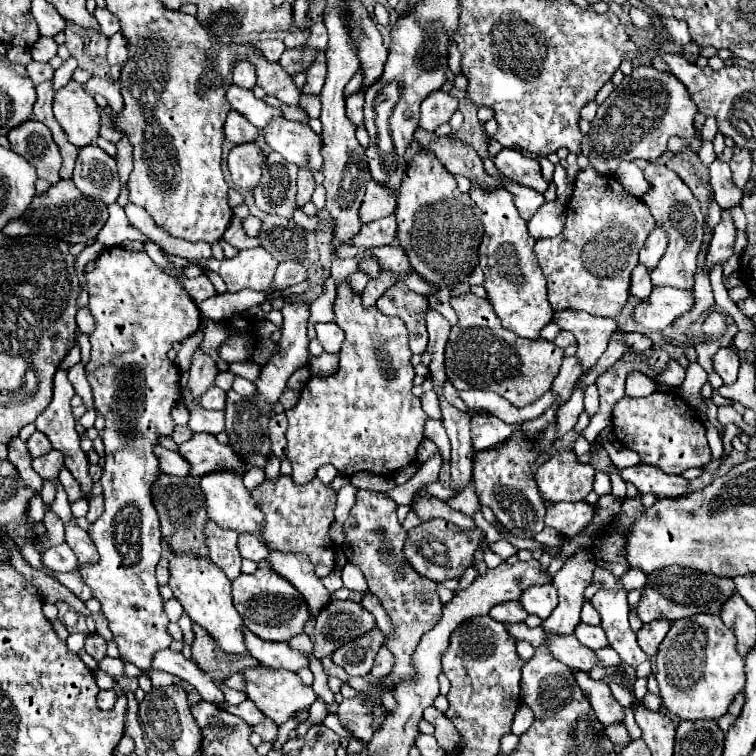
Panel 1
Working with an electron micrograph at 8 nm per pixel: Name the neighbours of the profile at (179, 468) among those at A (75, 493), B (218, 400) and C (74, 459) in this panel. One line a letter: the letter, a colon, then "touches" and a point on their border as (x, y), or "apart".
A: apart
B: apart
C: apart

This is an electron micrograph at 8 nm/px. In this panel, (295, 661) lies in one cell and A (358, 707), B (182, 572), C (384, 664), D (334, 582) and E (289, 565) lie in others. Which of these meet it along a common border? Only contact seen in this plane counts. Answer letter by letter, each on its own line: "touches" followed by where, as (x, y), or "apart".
A: apart
B: touches (245, 640)
C: apart
D: apart
E: apart

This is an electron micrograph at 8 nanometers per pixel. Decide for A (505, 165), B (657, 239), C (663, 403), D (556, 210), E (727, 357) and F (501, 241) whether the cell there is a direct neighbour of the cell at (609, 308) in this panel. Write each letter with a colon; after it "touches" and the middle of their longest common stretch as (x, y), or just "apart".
A: apart
B: touches (645, 242)
C: apart
D: touches (561, 230)
E: apart
F: touches (543, 275)

